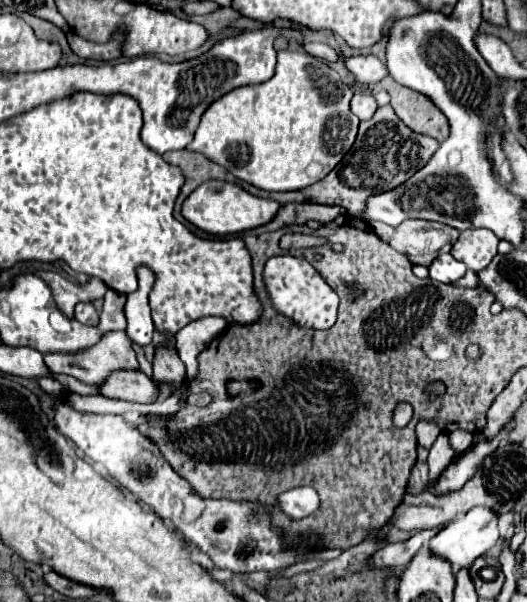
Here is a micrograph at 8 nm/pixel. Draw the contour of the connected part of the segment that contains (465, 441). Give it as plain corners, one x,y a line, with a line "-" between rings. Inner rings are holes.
456,429
448,437
450,437
450,445
452,445
454,451
466,451
472,445
472,439
474,439
474,435
464,431
464,429

